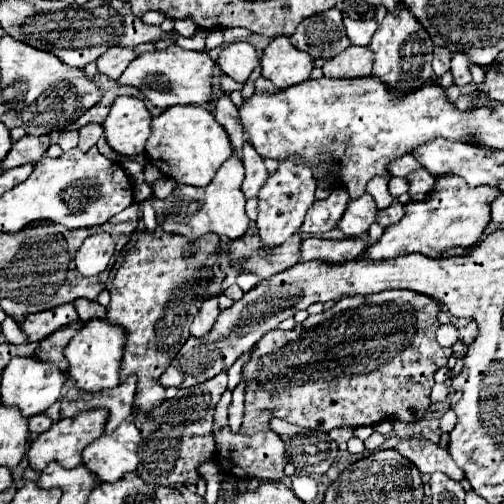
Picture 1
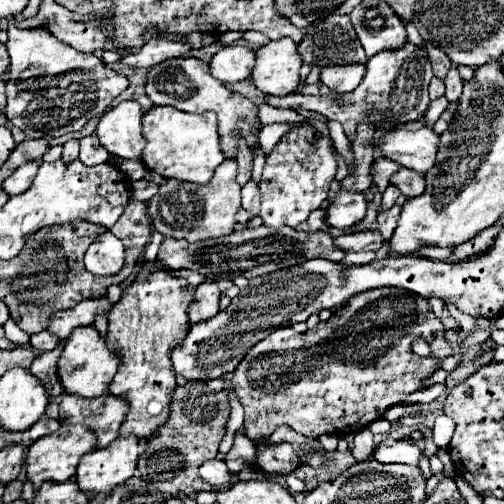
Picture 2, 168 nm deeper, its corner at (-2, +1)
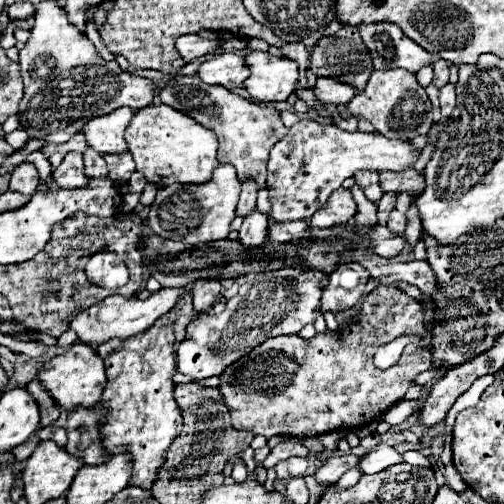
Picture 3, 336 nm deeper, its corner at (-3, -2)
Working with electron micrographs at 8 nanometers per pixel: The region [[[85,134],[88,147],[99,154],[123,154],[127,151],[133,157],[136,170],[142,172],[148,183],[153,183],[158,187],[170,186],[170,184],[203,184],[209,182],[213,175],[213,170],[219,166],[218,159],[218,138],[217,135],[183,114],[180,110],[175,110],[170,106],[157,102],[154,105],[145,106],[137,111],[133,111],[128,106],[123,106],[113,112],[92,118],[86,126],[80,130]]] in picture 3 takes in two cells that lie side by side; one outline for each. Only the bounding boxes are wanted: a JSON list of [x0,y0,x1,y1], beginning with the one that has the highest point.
[[125,102,219,187],[80,106,135,154]]

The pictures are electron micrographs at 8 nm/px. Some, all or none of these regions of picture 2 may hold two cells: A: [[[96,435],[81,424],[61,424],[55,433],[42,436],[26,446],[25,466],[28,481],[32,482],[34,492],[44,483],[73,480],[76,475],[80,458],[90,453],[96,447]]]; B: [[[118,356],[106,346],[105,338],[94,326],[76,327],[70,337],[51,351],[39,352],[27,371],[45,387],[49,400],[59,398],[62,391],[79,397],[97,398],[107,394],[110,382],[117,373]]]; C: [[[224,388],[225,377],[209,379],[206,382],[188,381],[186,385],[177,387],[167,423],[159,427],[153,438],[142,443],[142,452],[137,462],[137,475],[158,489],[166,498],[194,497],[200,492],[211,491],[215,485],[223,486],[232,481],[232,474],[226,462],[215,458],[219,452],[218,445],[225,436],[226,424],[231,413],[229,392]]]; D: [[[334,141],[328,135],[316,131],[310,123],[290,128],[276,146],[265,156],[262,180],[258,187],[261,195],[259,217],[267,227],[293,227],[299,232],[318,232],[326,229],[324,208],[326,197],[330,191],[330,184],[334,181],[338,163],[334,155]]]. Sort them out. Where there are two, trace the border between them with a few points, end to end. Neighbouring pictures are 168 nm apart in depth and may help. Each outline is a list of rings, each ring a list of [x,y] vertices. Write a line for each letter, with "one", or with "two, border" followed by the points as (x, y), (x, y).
A: one
B: two, border (62, 343), (55, 371), (63, 390)
C: two, border (215, 458), (206, 460), (197, 469), (198, 473), (206, 481), (214, 485)
D: two, border (323, 207), (318, 207), (304, 221), (300, 222), (297, 227)

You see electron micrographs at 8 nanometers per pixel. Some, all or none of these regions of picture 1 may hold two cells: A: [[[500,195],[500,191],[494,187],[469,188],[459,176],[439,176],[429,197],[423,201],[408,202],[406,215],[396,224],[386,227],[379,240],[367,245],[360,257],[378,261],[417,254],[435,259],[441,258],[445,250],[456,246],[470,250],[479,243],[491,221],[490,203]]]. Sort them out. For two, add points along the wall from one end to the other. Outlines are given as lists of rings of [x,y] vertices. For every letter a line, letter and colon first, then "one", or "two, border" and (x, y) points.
A: one

